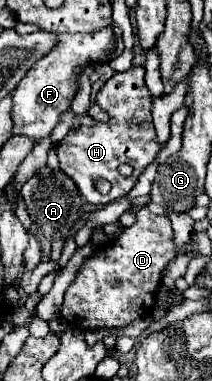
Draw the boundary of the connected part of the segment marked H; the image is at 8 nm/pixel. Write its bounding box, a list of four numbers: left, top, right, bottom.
[58,67,162,205]

